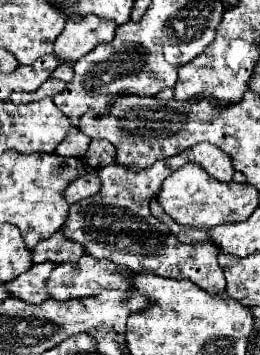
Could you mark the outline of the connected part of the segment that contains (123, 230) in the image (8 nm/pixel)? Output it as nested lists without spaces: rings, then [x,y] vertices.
[[[200,143],[176,157],[168,157],[164,161],[156,161],[152,167],[144,171],[130,171],[122,165],[108,165],[98,171],[102,179],[102,187],[94,197],[78,201],[74,207],[70,207],[70,215],[62,227],[70,239],[76,243],[82,243],[88,251],[88,255],[96,259],[112,261],[120,267],[128,267],[132,271],[152,271],[160,277],[170,279],[188,279],[196,283],[202,291],[208,291],[208,295],[220,295],[228,297],[224,293],[224,273],[218,265],[218,253],[212,243],[180,243],[164,223],[160,223],[148,209],[150,199],[158,197],[160,187],[164,179],[180,169],[186,163],[196,163],[208,171],[218,181],[232,181],[234,167],[232,161],[228,161],[228,155],[224,151],[218,151],[214,145]]]

